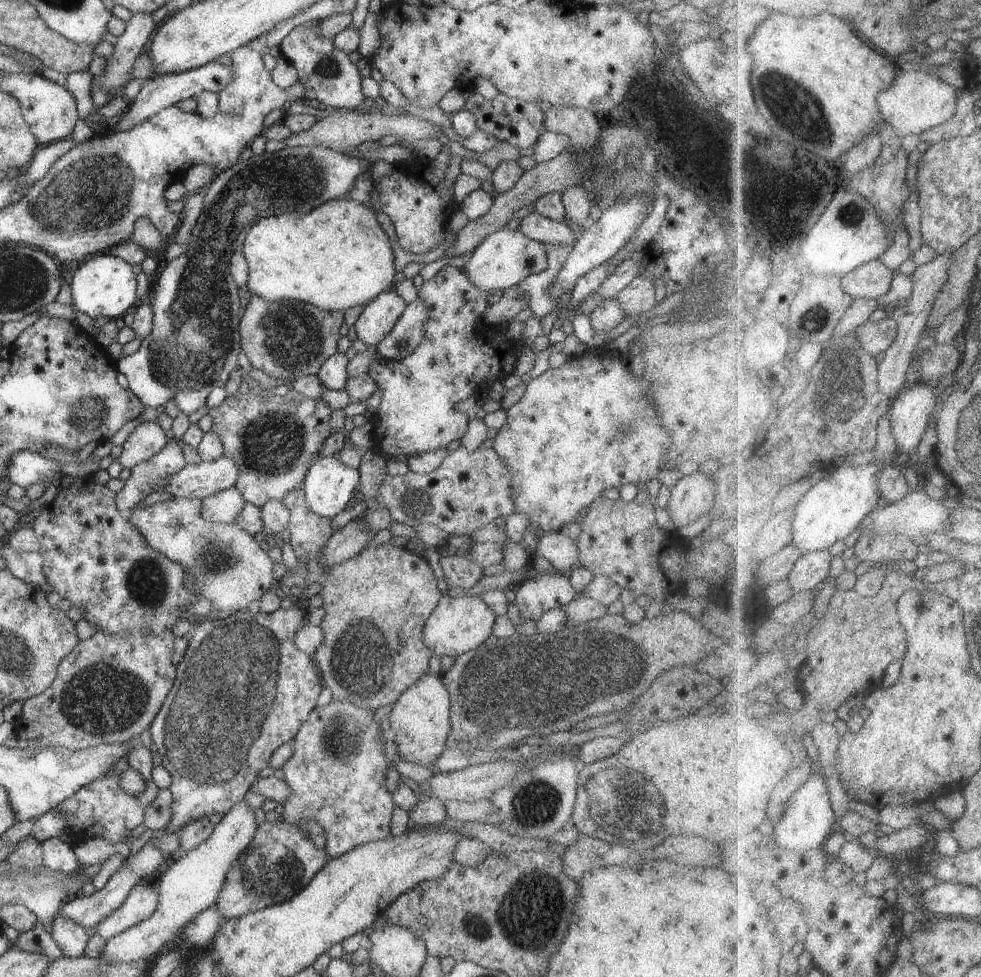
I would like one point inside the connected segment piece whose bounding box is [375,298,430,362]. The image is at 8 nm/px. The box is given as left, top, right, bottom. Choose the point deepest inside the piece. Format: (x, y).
(404, 338)

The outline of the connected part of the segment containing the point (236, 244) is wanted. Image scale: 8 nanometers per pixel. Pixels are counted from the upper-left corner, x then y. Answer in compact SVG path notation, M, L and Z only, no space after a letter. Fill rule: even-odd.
M306 146L287 147L278 150L278 152L265 151L261 154L254 154L254 156L248 160L241 159L235 166L232 166L232 168L217 174L215 180L207 187L206 196L204 196L204 208L202 208L202 212L200 216L198 216L198 222L196 222L196 226L194 226L192 230L186 252L180 254L176 260L172 260L172 262L166 264L166 268L160 272L160 276L158 276L158 280L156 280L156 286L154 286L154 290L152 290L154 296L152 296L152 300L150 300L150 306L152 306L152 313L154 314L154 322L150 334L142 340L142 345L134 354L125 356L124 358L122 357L117 361L117 370L128 379L128 390L138 398L138 401L145 409L150 409L150 407L152 407L152 409L156 408L160 411L166 407L168 402L174 402L176 408L178 408L182 414L194 414L194 412L200 410L200 408L207 404L207 397L214 388L224 387L226 385L228 378L230 378L230 374L232 374L232 370L238 367L238 355L243 352L240 343L239 323L242 316L244 316L244 310L242 310L240 304L238 304L238 290L236 290L238 286L228 270L228 260L230 260L232 252L241 251L241 246L250 228L252 228L260 218L292 213L293 211L310 212L311 209L314 210L314 208L322 206L322 204L330 200L348 198L351 190L355 186L357 176L364 173L368 167L366 161L352 156L349 153L336 152L336 150L330 150L330 148L324 148L324 146Z

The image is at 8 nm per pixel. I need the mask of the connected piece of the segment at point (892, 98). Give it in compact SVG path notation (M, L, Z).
M903 70L899 76L896 84L892 85L890 90L884 90L880 93L879 102L884 118L888 120L895 134L901 138L910 135L921 136L926 131L937 128L946 122L949 122L958 114L958 88L951 86L948 82L944 82L940 76L935 73L928 73L926 71L911 71Z

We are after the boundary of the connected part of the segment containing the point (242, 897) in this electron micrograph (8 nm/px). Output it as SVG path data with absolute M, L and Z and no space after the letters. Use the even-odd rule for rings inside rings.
M285 821L261 822L248 848L242 854L238 854L234 864L230 864L224 886L216 898L216 910L227 921L282 904L294 898L302 888L306 888L309 881L330 860L325 848L316 848L312 840L294 824Z

